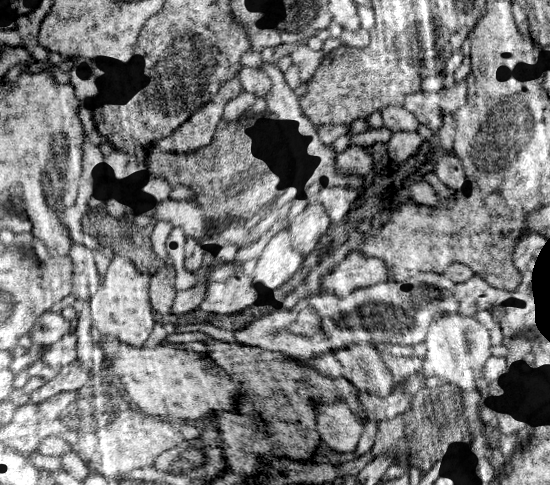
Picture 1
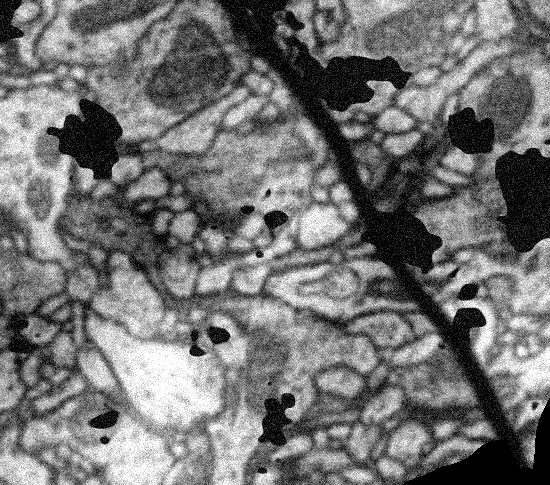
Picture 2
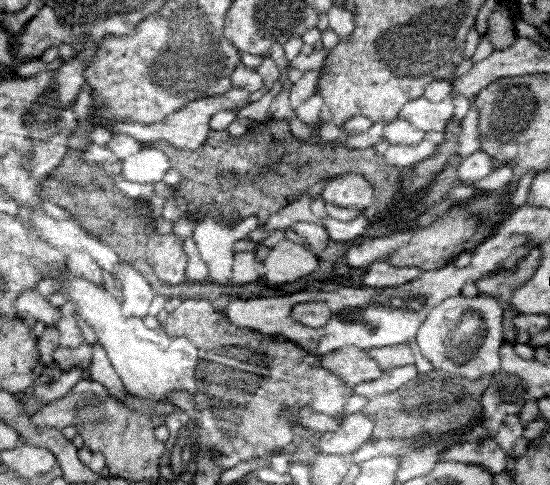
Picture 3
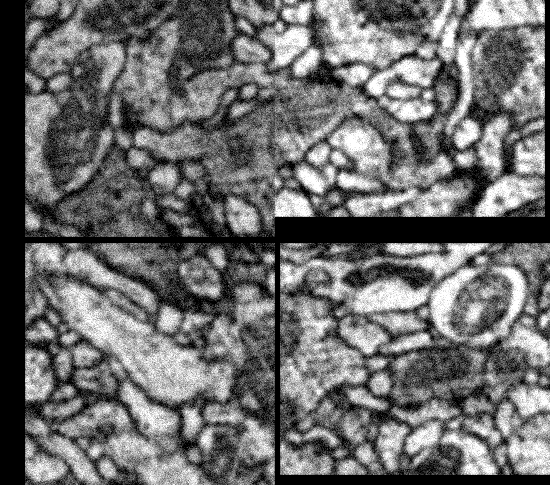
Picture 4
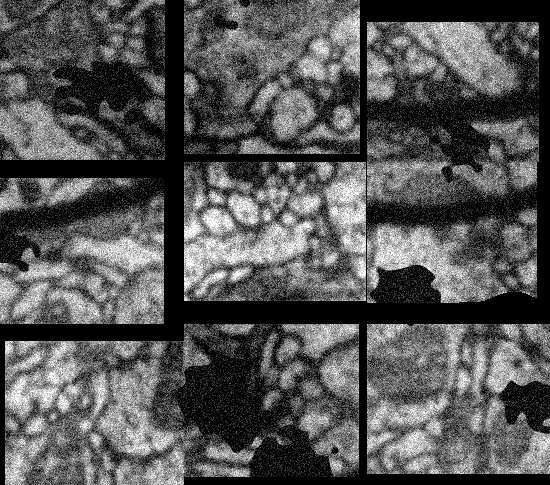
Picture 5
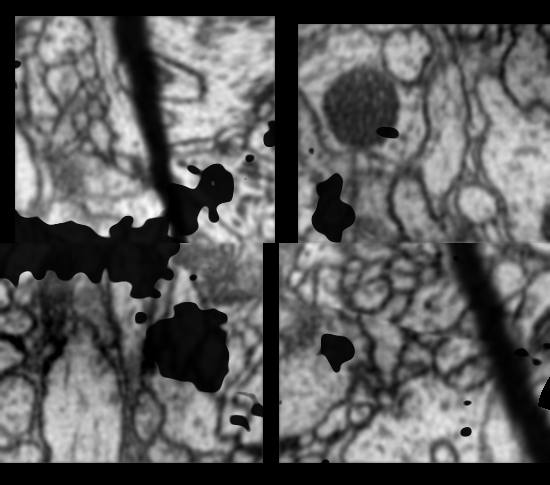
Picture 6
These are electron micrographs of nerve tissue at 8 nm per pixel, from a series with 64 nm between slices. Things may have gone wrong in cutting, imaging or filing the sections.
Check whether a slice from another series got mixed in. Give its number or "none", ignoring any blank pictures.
6

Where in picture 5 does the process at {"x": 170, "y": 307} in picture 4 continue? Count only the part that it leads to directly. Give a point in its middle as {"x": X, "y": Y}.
{"x": 503, "y": 31}

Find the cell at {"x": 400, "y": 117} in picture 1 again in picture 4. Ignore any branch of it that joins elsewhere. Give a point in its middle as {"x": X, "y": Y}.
{"x": 398, "y": 91}

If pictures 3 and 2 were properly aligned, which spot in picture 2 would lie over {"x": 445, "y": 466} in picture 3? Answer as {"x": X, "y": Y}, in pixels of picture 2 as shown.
{"x": 468, "y": 435}

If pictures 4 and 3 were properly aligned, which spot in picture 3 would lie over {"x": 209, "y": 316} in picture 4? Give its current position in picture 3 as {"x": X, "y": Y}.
{"x": 172, "y": 299}

